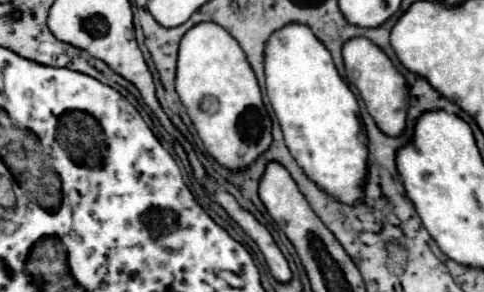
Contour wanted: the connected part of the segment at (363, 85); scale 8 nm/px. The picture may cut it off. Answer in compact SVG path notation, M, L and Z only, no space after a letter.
M352 38L344 44L344 64L346 64L346 78L354 84L378 124L378 128L388 136L400 136L406 128L406 114L408 114L408 86L404 76L394 68L390 58L368 38Z

